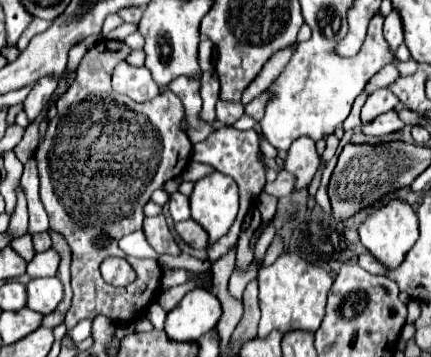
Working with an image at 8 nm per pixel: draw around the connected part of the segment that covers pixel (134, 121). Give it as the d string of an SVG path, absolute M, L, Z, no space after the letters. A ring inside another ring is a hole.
M100 39L82 59L82 67L78 67L76 81L70 89L58 99L58 115L48 121L48 129L44 139L38 143L34 151L34 159L40 175L40 201L50 217L50 229L58 231L66 237L72 249L72 307L66 315L66 325L72 329L80 319L94 319L96 315L106 315L112 323L130 323L146 313L150 299L156 301L160 295L160 277L162 269L156 259L138 259L126 255L118 247L118 239L126 233L142 229L142 209L148 203L150 195L160 189L168 179L178 177L186 165L190 163L192 143L186 139L180 129L180 121L184 117L182 101L172 91L162 91L158 97L146 103L136 103L126 95L118 95L110 87L110 75L114 67L124 61L130 53L130 47L122 41ZM108 257L122 257L136 269L136 279L126 287L112 287L100 275L100 263Z

